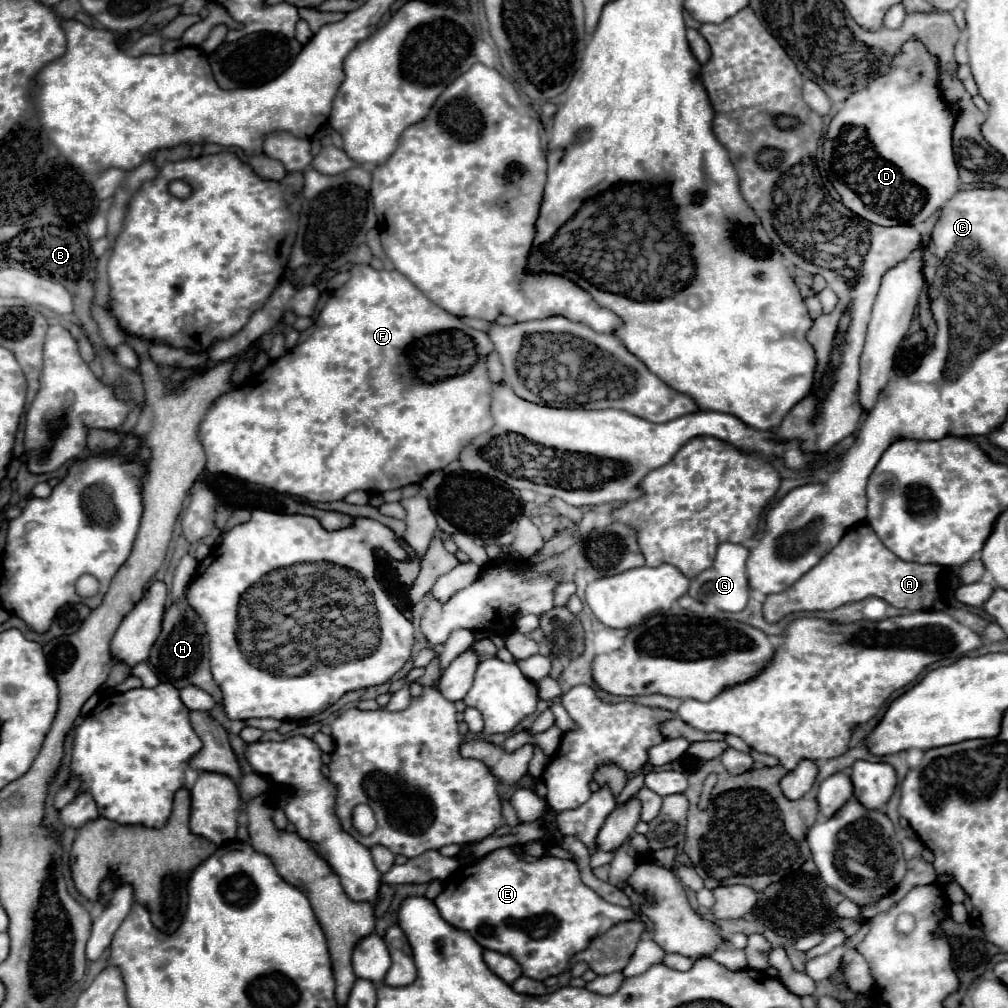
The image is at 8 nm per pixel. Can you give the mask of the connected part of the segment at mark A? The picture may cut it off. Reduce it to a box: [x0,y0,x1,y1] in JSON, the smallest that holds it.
[763,524,943,622]

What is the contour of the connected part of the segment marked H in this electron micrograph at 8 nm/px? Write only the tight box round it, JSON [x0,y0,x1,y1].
[149,600,223,702]

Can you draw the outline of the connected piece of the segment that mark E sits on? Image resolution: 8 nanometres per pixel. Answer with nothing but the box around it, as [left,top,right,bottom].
[435,848,639,980]

